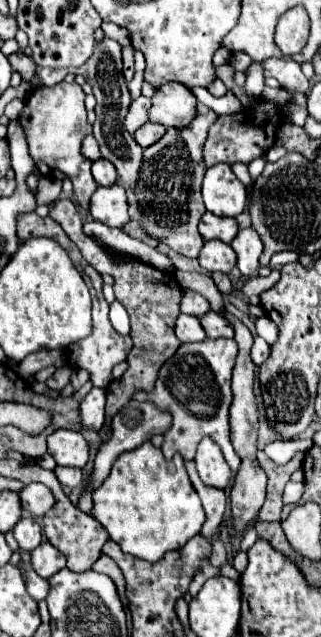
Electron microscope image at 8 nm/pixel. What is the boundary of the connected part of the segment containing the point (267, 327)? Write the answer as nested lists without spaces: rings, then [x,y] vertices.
[[[259,317],[257,321],[255,321],[255,329],[257,329],[257,335],[259,337],[263,337],[269,345],[273,345],[273,321],[269,321],[269,317]]]

